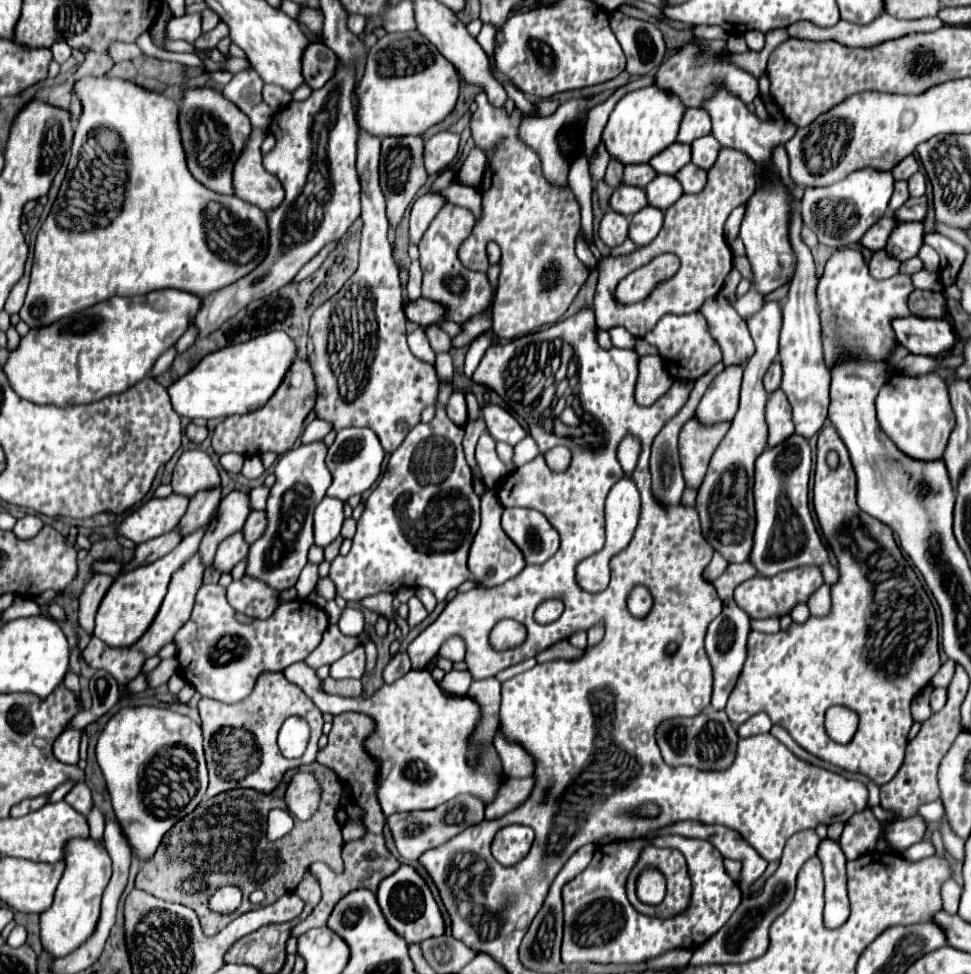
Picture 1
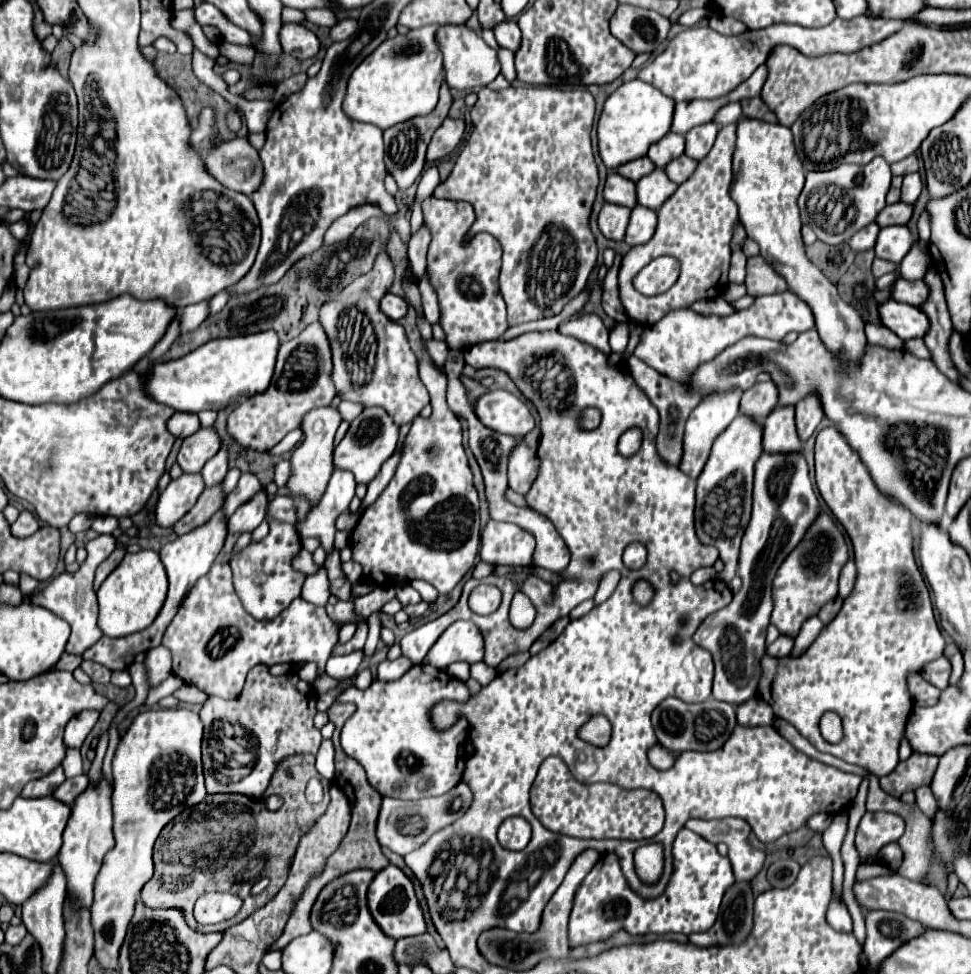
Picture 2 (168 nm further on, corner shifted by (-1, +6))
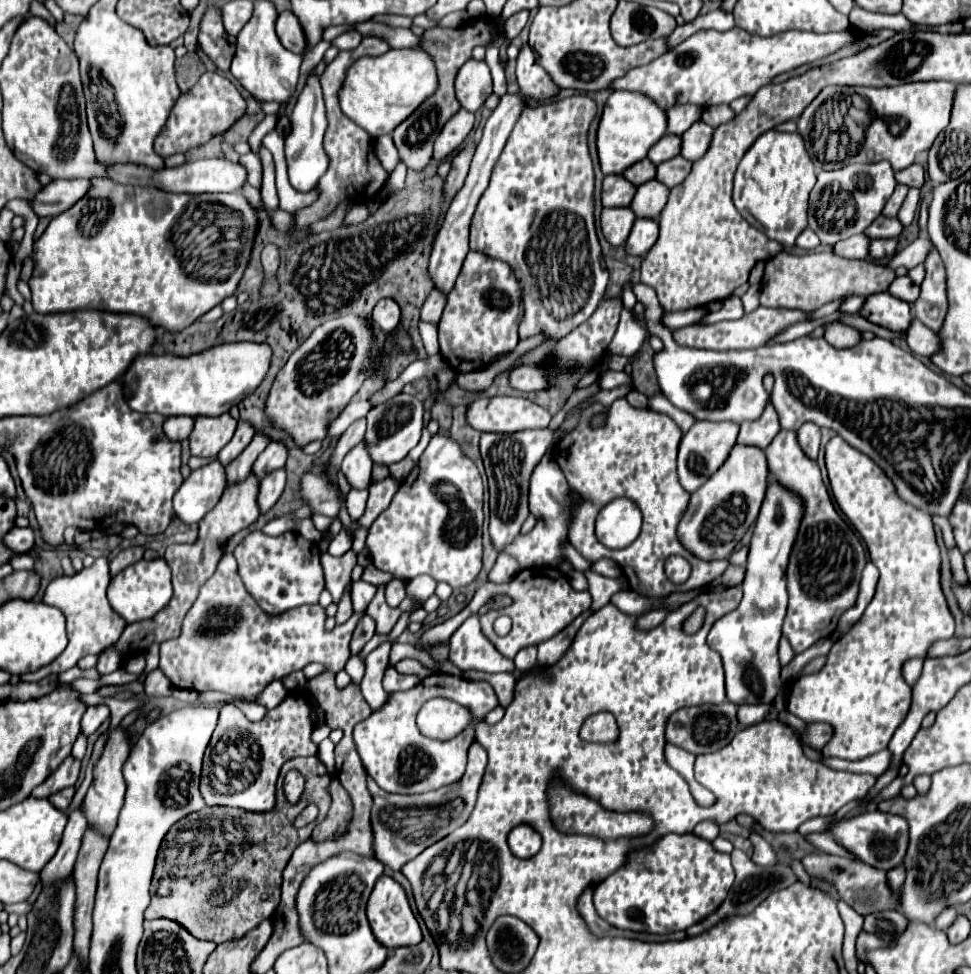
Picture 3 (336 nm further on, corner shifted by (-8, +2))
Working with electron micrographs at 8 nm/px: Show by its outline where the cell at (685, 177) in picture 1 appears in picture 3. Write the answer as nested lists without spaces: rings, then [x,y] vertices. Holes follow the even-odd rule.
[[[678,155],[678,157],[672,157],[670,161],[664,161],[662,165],[658,165],[656,179],[662,181],[666,187],[674,187],[686,179],[690,169],[692,169],[692,163],[686,161],[682,155]]]

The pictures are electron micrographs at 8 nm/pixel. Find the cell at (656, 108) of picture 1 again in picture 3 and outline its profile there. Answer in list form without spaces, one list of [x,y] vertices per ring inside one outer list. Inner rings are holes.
[[[614,91],[604,103],[596,133],[596,147],[602,173],[604,175],[624,173],[630,165],[644,159],[648,149],[656,141],[660,141],[664,133],[666,133],[666,111],[662,111],[654,101],[650,101],[642,93]]]

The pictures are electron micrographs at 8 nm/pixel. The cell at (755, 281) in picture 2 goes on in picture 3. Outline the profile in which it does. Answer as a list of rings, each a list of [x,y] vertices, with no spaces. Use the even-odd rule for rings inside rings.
[[[778,253],[770,261],[766,261],[764,277],[762,277],[762,307],[782,307],[782,309],[802,309],[814,311],[830,301],[854,297],[854,295],[872,295],[878,291],[888,291],[890,283],[894,281],[894,269],[886,265],[878,265],[868,259],[852,261],[836,257],[834,253],[806,253],[806,255],[792,255],[792,253]]]

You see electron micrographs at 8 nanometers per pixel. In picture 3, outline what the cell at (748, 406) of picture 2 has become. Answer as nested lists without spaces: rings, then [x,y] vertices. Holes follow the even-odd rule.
[[[768,403],[768,407],[764,409],[764,413],[758,421],[746,421],[740,425],[738,443],[766,449],[772,443],[772,439],[778,435],[778,431],[780,431],[778,413],[774,411],[772,403]]]

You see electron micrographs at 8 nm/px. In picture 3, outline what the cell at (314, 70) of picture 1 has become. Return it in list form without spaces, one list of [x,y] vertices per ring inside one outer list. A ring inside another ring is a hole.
[[[282,11],[278,15],[278,21],[276,21],[276,33],[278,33],[278,39],[280,43],[290,49],[292,53],[304,53],[306,49],[306,37],[304,37],[304,31],[298,23],[298,19],[294,17],[292,11]]]

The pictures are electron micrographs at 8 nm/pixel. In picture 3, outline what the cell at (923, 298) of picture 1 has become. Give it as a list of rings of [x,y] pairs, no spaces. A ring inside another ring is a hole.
[[[906,275],[906,277],[896,277],[896,279],[892,281],[892,285],[890,285],[888,291],[890,291],[894,297],[898,297],[898,299],[902,299],[902,301],[906,301],[906,303],[912,305],[912,303],[918,299],[920,287],[914,285],[914,283],[910,281],[910,277]]]

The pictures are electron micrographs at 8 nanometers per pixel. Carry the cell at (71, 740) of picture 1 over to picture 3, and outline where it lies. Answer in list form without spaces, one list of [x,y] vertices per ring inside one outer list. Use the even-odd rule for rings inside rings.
[[[94,705],[94,707],[88,707],[86,713],[84,713],[84,717],[82,717],[82,733],[86,733],[86,735],[94,733],[108,717],[110,717],[108,705]]]

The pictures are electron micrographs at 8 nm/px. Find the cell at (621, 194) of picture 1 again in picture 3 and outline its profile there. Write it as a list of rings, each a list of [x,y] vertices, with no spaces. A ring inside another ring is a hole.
[[[608,175],[602,181],[602,205],[604,207],[628,207],[636,187],[622,175]]]

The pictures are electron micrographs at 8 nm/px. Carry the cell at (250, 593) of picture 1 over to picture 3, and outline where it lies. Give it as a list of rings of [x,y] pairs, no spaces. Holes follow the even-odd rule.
[[[252,531],[234,549],[234,557],[248,593],[270,615],[280,615],[298,605],[316,605],[320,593],[324,591],[320,547],[298,533],[270,537],[262,531]]]

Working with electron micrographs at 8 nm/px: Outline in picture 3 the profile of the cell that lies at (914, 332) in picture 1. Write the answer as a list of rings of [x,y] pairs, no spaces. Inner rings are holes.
[[[888,291],[868,295],[860,309],[860,315],[870,323],[876,323],[880,327],[900,331],[900,333],[910,327],[910,319],[912,319],[910,305],[890,295]]]

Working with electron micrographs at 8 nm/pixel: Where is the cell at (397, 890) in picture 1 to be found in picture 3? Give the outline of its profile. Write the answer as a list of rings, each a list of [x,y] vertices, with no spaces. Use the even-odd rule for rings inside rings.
[[[382,875],[376,881],[374,891],[372,891],[368,905],[366,905],[366,915],[368,915],[368,923],[370,923],[370,929],[376,937],[376,941],[382,943],[388,949],[402,947],[402,945],[416,945],[416,943],[422,941],[422,933],[420,933],[418,921],[416,921],[416,917],[414,917],[414,913],[408,905],[406,893],[392,877]]]

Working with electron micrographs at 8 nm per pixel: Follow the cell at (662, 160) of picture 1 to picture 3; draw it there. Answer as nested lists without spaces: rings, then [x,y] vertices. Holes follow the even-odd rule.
[[[664,135],[656,145],[652,145],[652,149],[648,151],[648,159],[654,165],[658,165],[662,161],[668,161],[670,157],[680,155],[680,145],[682,145],[680,137],[676,137],[676,135]]]

